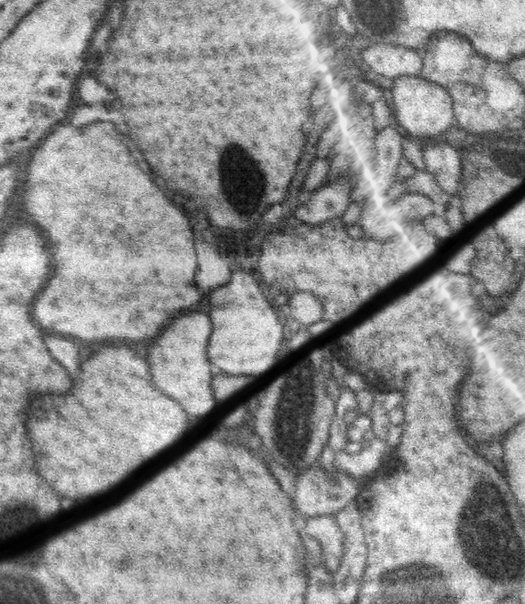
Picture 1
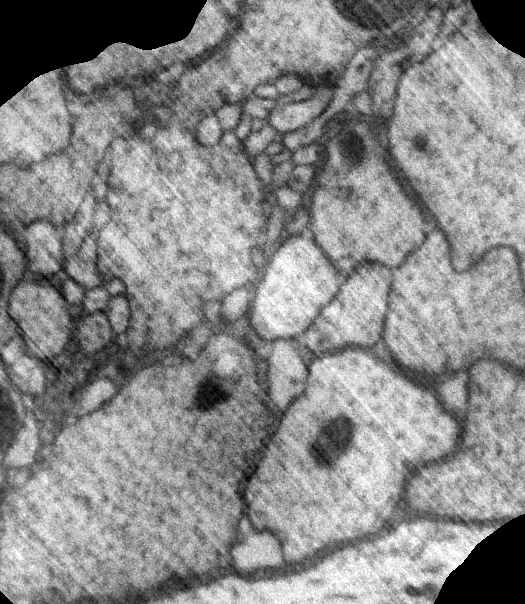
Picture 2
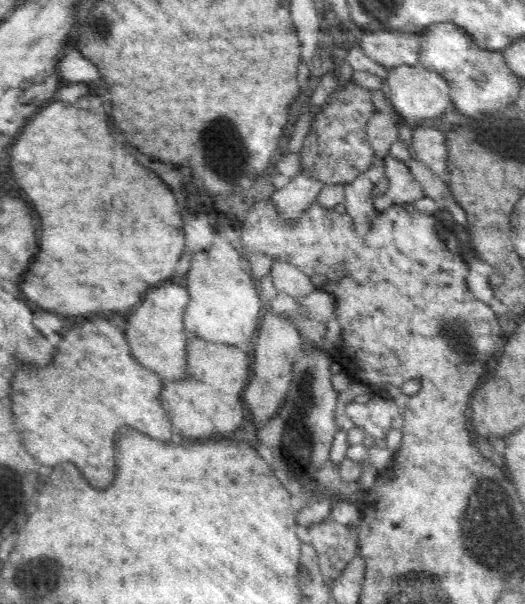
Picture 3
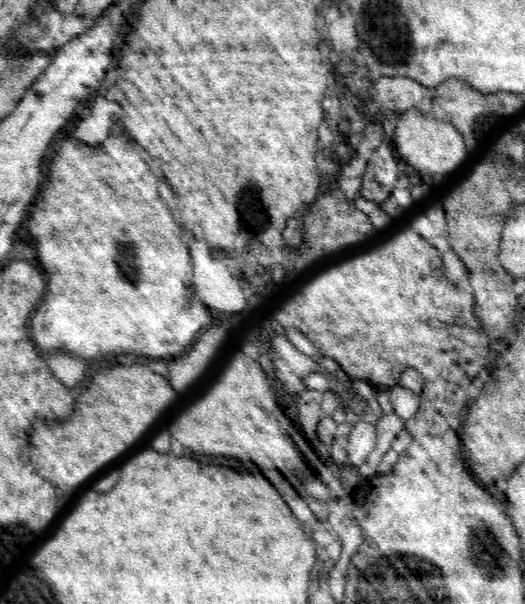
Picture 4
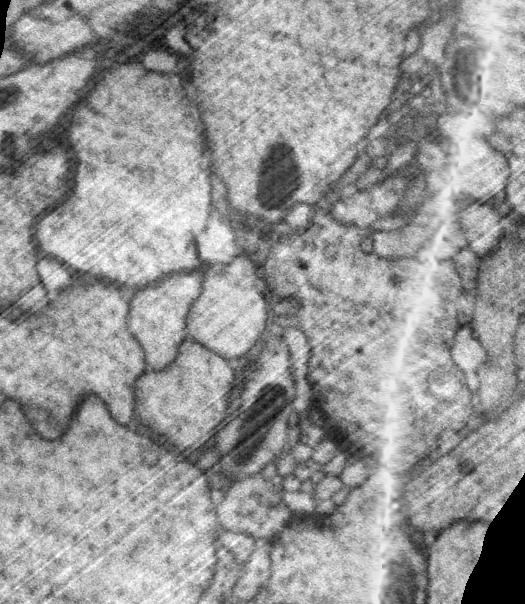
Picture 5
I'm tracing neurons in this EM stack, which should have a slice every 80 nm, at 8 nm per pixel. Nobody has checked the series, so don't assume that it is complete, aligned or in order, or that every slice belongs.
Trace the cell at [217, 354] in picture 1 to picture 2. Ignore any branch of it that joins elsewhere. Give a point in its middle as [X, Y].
[299, 281]

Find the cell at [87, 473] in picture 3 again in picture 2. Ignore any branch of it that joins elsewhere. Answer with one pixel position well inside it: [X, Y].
[438, 319]

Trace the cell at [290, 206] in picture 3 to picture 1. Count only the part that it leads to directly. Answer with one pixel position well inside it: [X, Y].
[329, 203]

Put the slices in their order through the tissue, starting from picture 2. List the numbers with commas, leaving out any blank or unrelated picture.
2, 4, 5, 1, 3

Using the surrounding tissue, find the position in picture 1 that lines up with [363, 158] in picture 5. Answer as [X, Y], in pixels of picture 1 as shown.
[316, 142]

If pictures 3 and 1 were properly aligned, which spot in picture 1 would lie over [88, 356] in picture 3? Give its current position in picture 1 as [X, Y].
[102, 376]

